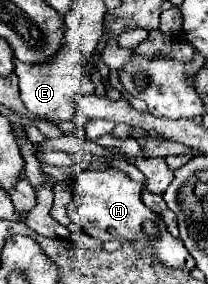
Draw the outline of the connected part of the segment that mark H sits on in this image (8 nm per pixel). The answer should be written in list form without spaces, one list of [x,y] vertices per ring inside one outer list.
[[[107,168],[107,170],[83,170],[75,178],[73,186],[73,200],[67,204],[67,214],[69,218],[83,228],[89,236],[107,242],[107,240],[131,240],[139,248],[147,244],[147,238],[141,236],[141,224],[145,220],[155,220],[161,224],[161,216],[151,212],[145,202],[141,200],[143,184],[131,180],[127,174]]]

